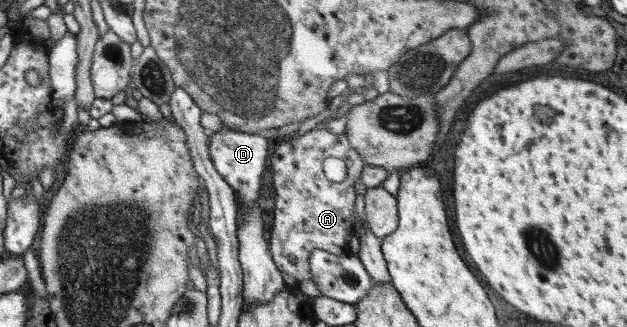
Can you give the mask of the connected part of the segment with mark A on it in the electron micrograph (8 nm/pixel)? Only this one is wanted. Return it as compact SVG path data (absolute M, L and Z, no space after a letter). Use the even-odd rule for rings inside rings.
M328 128L314 129L303 136L295 135L282 141L276 145L270 160L276 194L273 229L269 237L273 261L298 284L312 281L309 256L314 249L335 255L352 255L347 248L347 235L354 233L354 184L361 178L366 164L361 161L345 133L335 134ZM327 157L337 157L347 163L347 180L341 183L327 181L323 175L323 159Z

